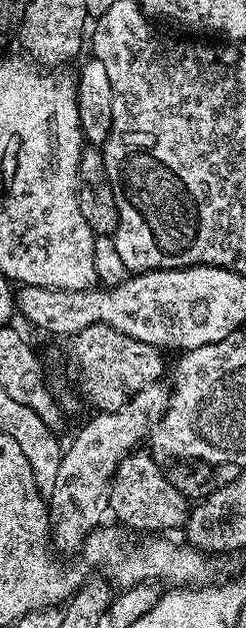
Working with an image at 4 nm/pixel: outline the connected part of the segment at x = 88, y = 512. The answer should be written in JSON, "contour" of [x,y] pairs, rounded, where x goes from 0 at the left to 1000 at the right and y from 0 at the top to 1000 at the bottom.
{"contour":[[[634,608],[581,615],[508,646],[447,656],[398,654],[313,688],[313,696],[248,721],[240,736],[240,756],[224,760],[224,780],[191,787],[191,807],[199,811],[199,833],[207,836],[207,866],[220,874],[248,879],[325,881],[346,860],[378,849],[378,842],[415,833],[411,828],[443,815],[443,775],[476,747],[476,737],[520,726],[573,707],[569,701],[610,693],[626,675],[654,670],[671,648],[687,645],[683,616],[667,610]]]}

